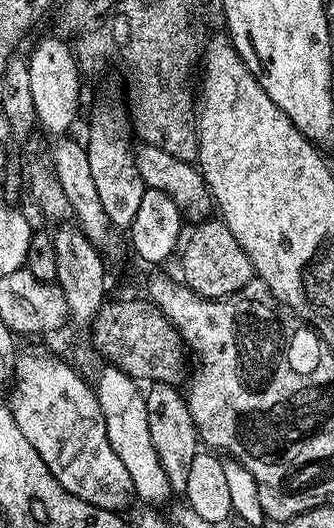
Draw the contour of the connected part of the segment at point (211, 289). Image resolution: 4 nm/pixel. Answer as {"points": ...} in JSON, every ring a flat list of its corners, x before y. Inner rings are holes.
{"points":[[206,219,191,230,193,232,189,236,187,233,179,256,181,255,180,268,184,271,183,283,193,292,203,296,205,300,219,300,221,296,229,296,242,290,242,286,246,286,254,279,252,263,246,250,238,246,238,238,230,234,223,219]]}

